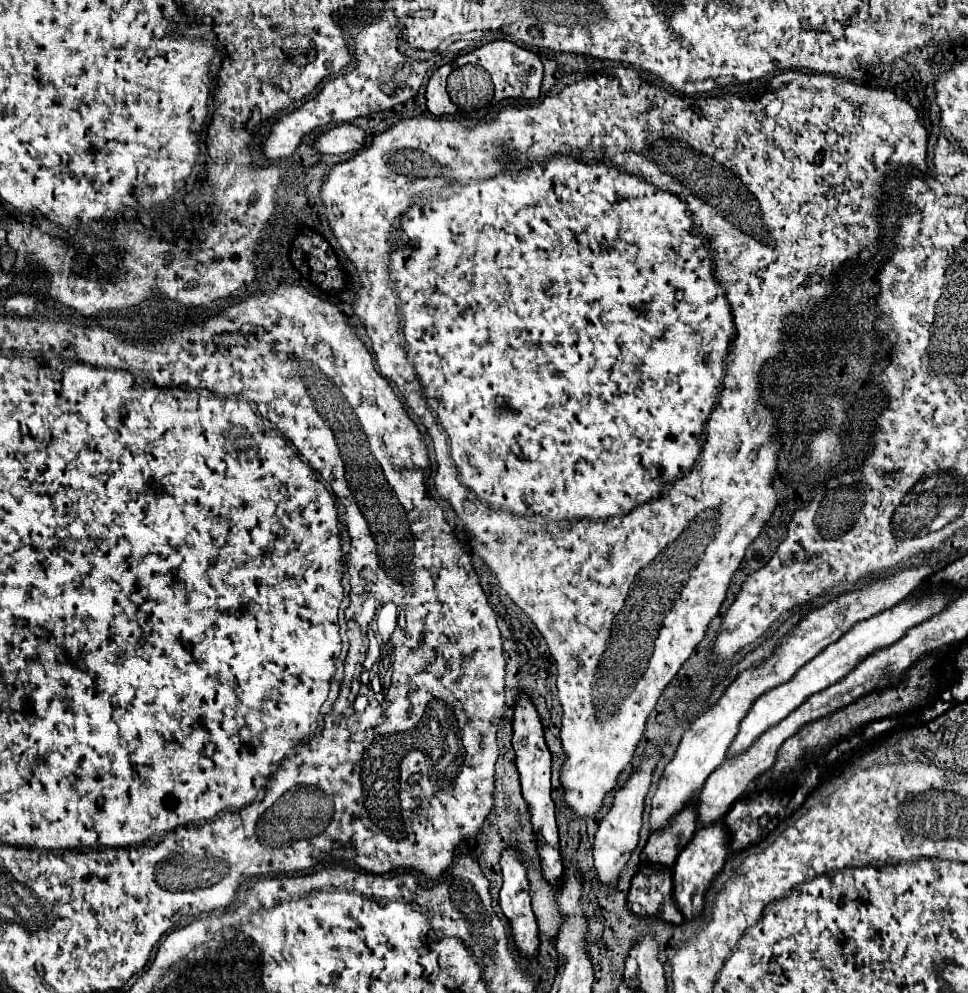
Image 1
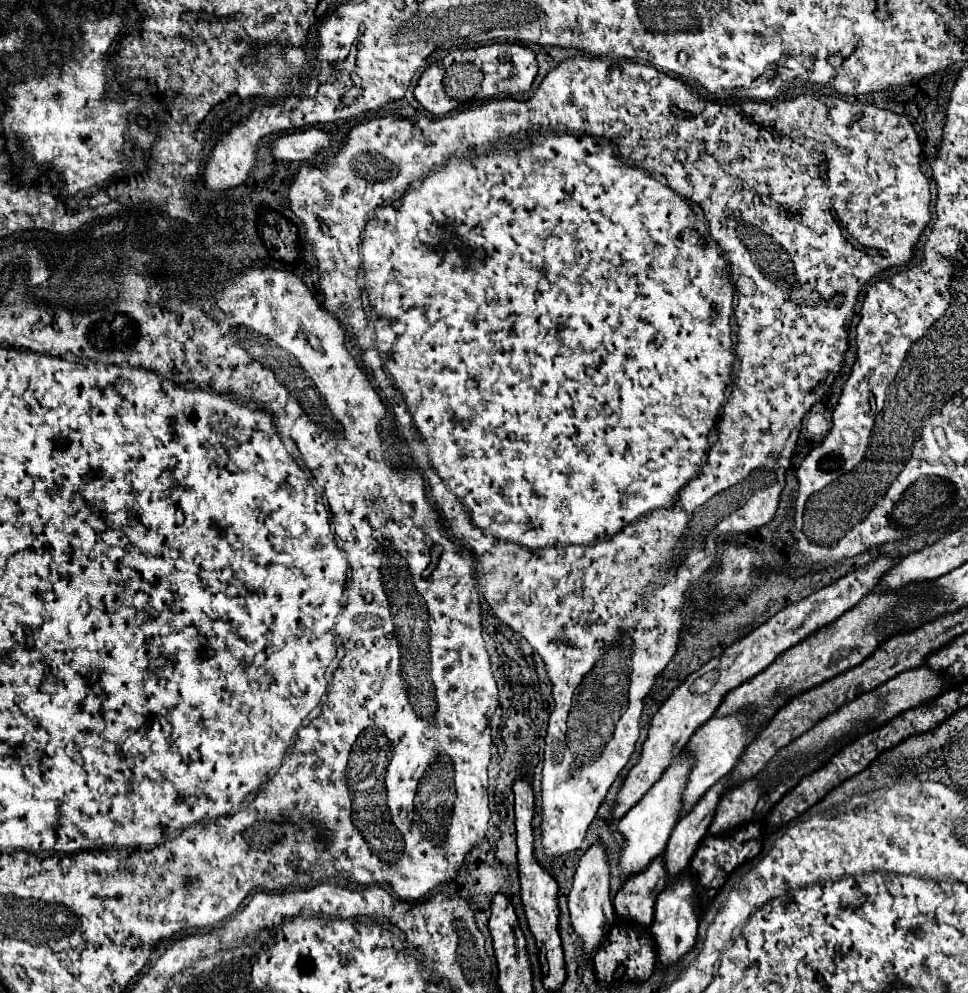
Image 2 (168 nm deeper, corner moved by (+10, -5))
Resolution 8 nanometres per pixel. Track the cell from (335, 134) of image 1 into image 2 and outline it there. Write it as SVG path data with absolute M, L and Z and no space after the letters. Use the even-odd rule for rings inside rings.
M322 129L296 131L276 139L272 145L272 155L276 159L302 163L302 161L308 161L314 153L326 149L330 141L332 141L332 133L326 133Z

